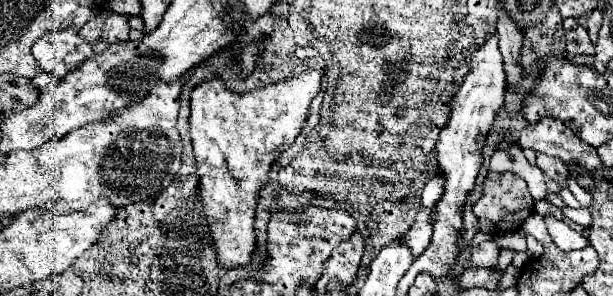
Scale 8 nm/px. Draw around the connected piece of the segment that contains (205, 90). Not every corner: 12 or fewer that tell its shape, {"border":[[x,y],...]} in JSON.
{"border":[[319,72],[191,92],[217,264],[251,264],[259,190],[303,130]]}

